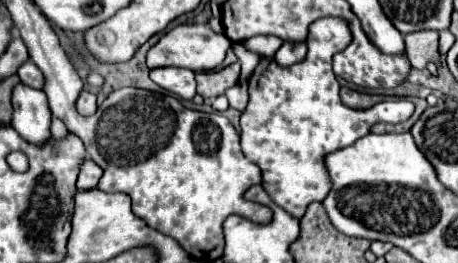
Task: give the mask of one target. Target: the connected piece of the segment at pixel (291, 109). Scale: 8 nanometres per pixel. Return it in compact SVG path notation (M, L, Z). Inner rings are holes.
M334 18L316 20L309 28L306 44L308 48L306 60L290 68L278 68L278 64L274 64L272 58L260 60L258 68L252 72L248 80L250 102L240 118L242 152L248 156L248 160L260 166L262 178L264 178L262 186L270 194L270 198L294 218L302 218L310 202L322 202L328 196L332 188L332 180L324 166L326 154L340 150L344 146L350 146L358 138L370 134L370 128L376 122L398 124L398 122L408 120L410 114L414 112L414 104L406 98L374 104L372 108L368 108L368 118L364 118L362 110L354 110L342 104L340 94L338 94L340 84L332 72L332 56L340 52L342 48L346 48L346 44L350 44L350 30L346 28L346 24L342 24L342 20L334 20Z

